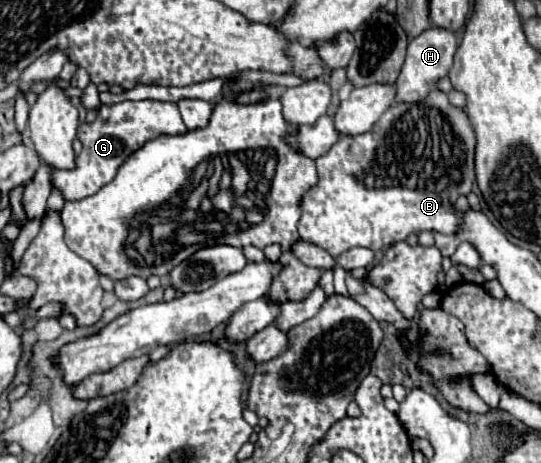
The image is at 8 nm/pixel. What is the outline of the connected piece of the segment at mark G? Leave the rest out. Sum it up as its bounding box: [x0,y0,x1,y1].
[53,101,187,199]

